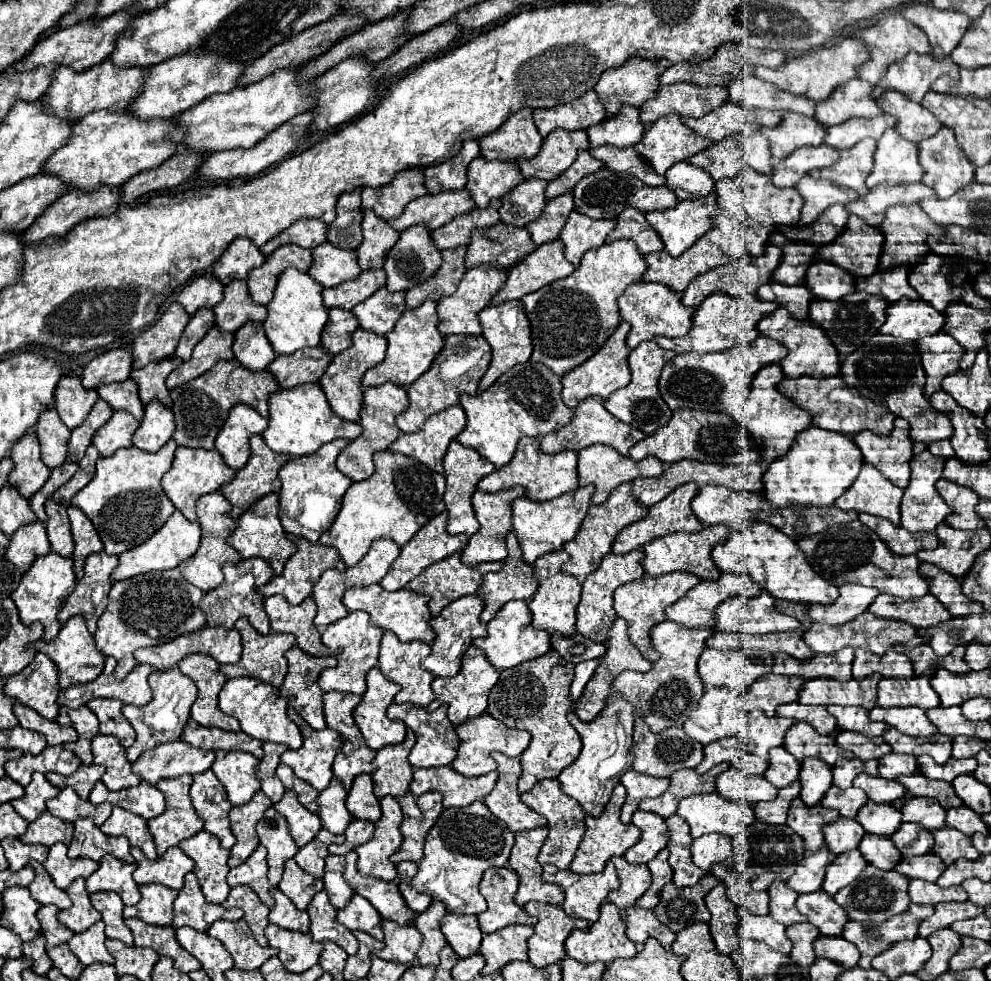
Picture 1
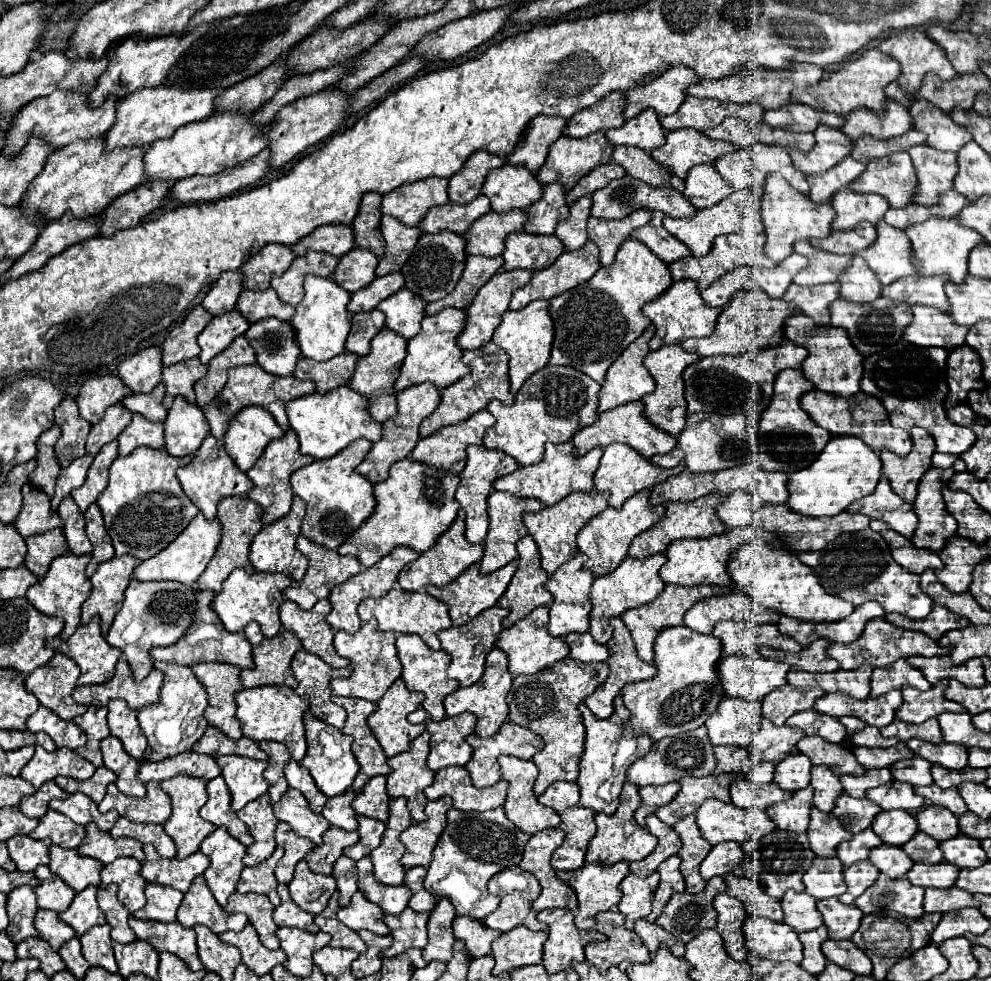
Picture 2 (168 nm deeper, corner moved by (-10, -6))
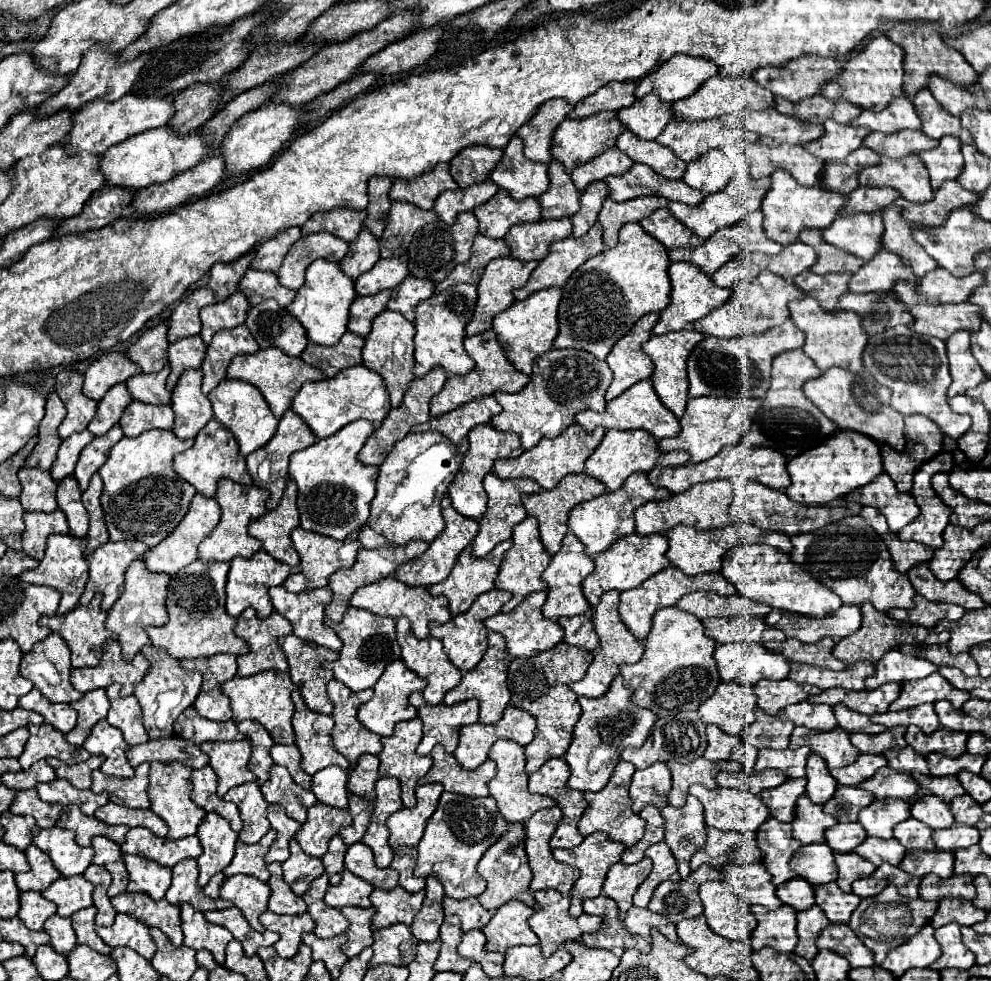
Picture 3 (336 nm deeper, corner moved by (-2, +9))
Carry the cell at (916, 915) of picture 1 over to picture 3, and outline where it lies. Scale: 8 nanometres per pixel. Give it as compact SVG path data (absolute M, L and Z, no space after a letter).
M862 899L860 907L852 913L848 925L850 929L854 929L856 937L860 937L864 945L874 953L874 963L880 965L886 959L890 949L908 941L924 925L928 925L936 909L938 909L938 901L924 901L924 899L896 901L896 903L876 903L874 899Z

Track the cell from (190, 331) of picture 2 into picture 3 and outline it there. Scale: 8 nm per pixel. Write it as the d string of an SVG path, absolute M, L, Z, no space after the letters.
M204 287L204 289L194 289L190 295L186 295L180 305L172 311L170 321L168 321L168 341L174 343L182 337L198 335L200 333L200 309L206 305L212 305L214 293Z

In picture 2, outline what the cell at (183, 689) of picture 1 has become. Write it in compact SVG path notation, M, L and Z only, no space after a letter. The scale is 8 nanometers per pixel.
M166 662L166 666L162 668L162 674L164 674L164 684L160 688L158 704L138 710L140 728L144 736L148 738L148 748L144 754L144 760L148 762L160 762L164 758L172 758L186 750L192 750L194 742L208 728L208 722L204 718L204 710L208 706L206 690L200 684L200 680L194 676L192 668Z

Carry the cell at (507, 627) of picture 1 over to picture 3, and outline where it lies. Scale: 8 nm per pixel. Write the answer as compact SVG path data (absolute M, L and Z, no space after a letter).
M536 591L536 593L530 593L526 597L526 601L522 601L522 605L518 605L508 615L498 613L498 615L492 615L484 621L484 625L490 631L496 631L496 633L504 635L506 645L508 645L508 653L510 653L512 659L516 659L516 657L534 657L542 651L548 651L550 647L556 647L562 641L562 637L564 637L562 627L556 621L546 619L540 611L544 601L546 601L546 591Z

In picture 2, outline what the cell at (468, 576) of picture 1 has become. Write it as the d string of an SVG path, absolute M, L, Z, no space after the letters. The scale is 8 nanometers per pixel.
M512 560L512 562L508 562L506 566L502 566L500 570L482 576L480 570L478 570L478 562L476 562L476 564L472 564L470 568L466 568L448 588L428 586L426 592L428 592L432 598L444 602L444 604L448 606L448 610L450 610L452 624L454 624L454 626L460 626L460 624L470 622L474 616L478 616L480 612L488 610L490 606L494 606L494 604L500 600L500 596L502 596L502 594L506 592L506 588L508 588L508 584L510 584L510 580L512 580L516 568L518 568L518 560Z

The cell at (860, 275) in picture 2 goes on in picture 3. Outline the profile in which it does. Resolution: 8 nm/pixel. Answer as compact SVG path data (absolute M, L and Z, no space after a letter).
M878 251L850 277L848 285L852 293L886 293L892 291L892 285L900 279L916 283L916 275L898 255Z

